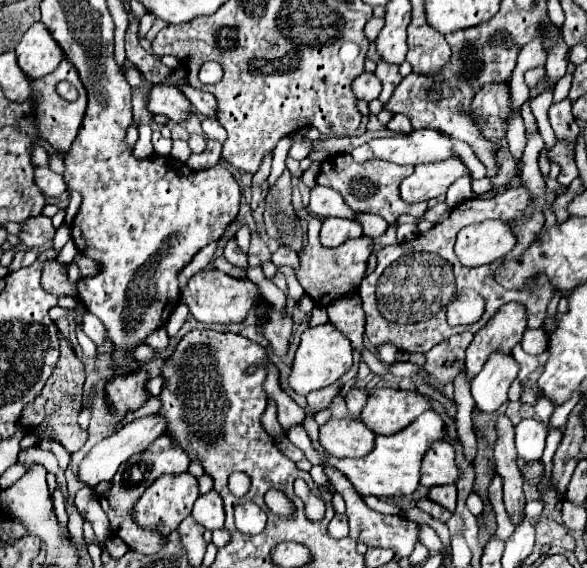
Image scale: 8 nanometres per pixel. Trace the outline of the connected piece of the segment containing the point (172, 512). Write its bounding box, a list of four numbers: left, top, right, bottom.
[133,472,199,534]

